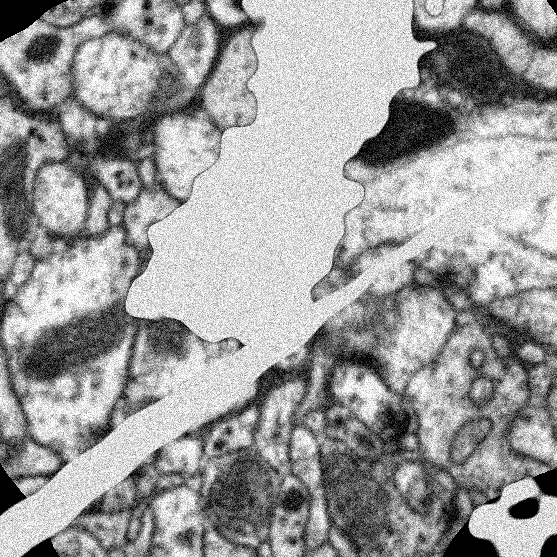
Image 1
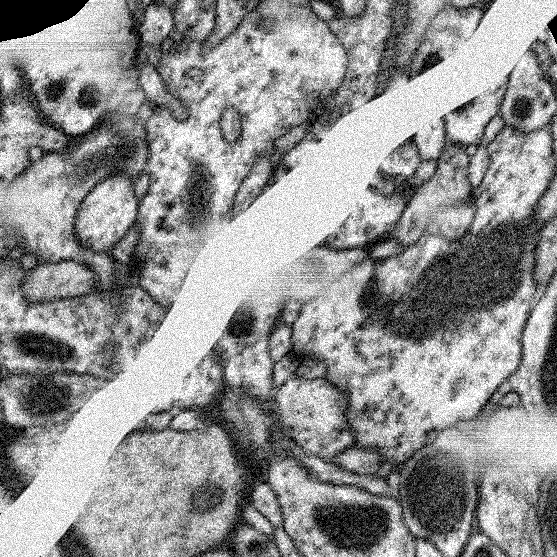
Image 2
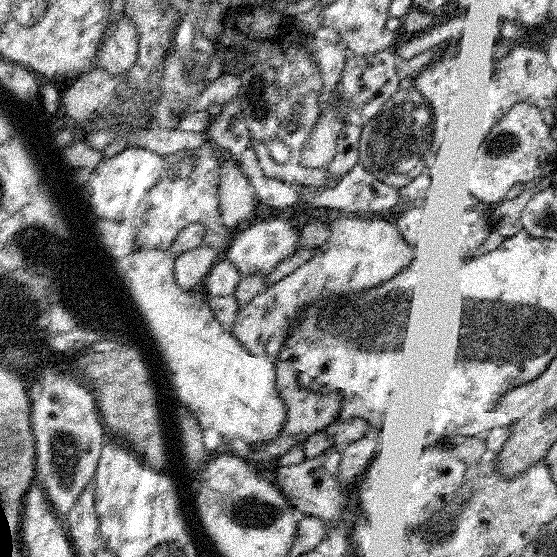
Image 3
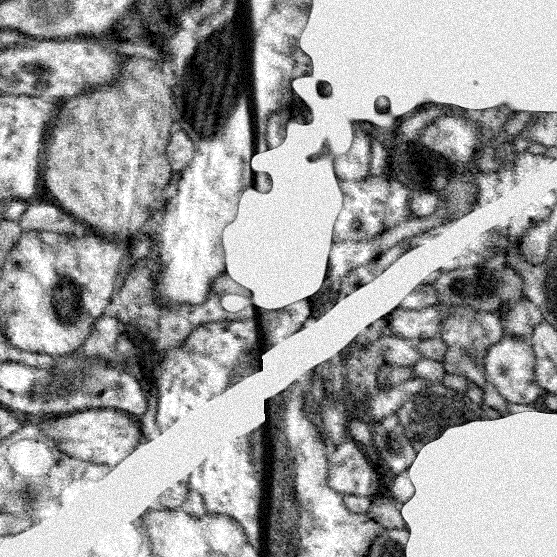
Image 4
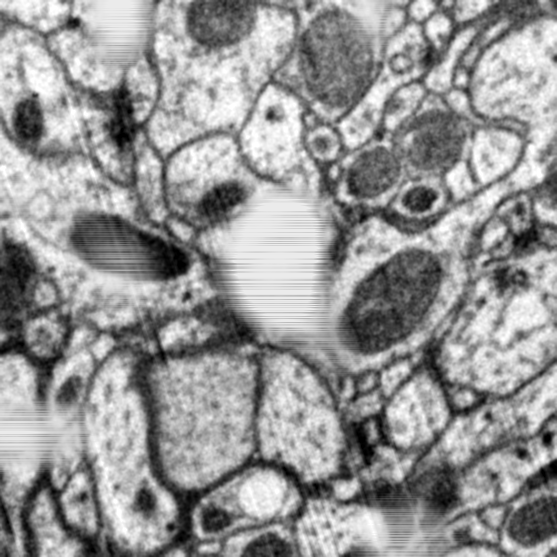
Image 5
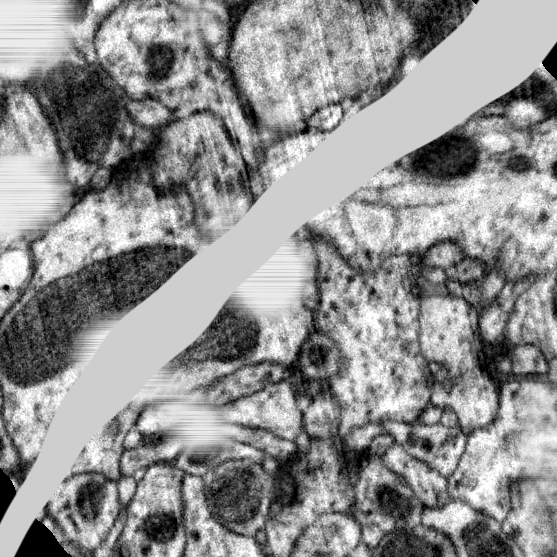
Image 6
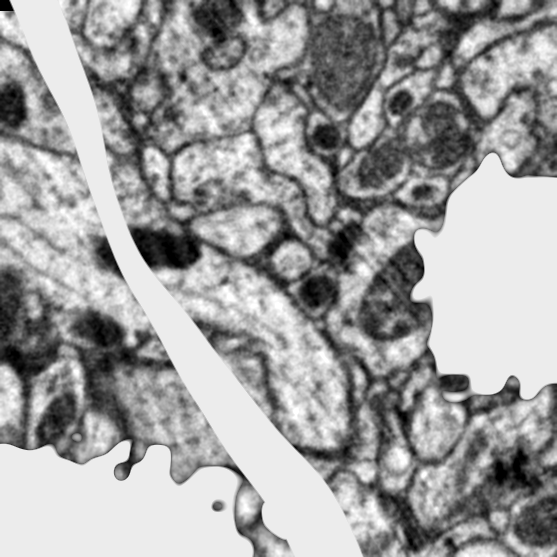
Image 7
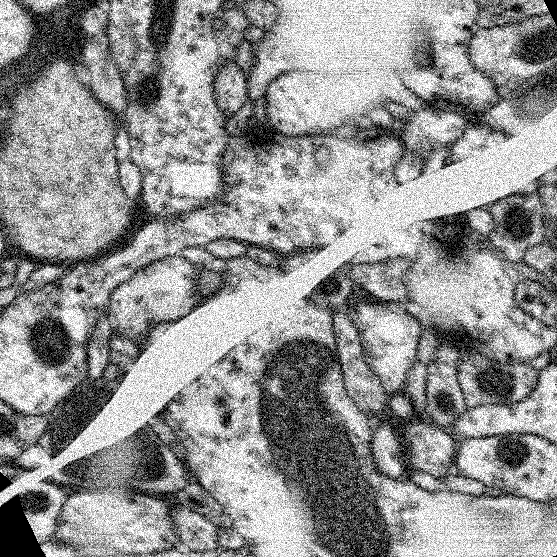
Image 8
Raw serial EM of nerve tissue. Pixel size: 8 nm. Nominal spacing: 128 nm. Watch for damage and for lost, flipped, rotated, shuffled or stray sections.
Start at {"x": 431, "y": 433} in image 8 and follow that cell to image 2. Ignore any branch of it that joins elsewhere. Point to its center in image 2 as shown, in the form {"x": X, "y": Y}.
{"x": 451, "y": 182}

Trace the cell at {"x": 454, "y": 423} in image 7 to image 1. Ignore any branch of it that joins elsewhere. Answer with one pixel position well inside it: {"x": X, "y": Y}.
{"x": 60, "y": 200}

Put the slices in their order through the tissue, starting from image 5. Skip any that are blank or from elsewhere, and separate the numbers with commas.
5, 7, 1, 3, 4, 6, 8, 2

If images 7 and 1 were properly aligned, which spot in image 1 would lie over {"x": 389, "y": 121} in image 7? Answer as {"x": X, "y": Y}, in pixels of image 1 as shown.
{"x": 290, "y": 478}

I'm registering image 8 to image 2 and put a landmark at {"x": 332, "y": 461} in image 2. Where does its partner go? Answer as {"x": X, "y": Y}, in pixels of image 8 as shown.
{"x": 109, "y": 311}

